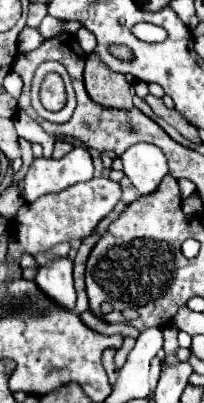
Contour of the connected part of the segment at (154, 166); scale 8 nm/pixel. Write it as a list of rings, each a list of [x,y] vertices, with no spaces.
[[[135,144],[121,154],[123,172],[141,194],[151,194],[169,172],[167,158],[161,148],[151,144]]]

